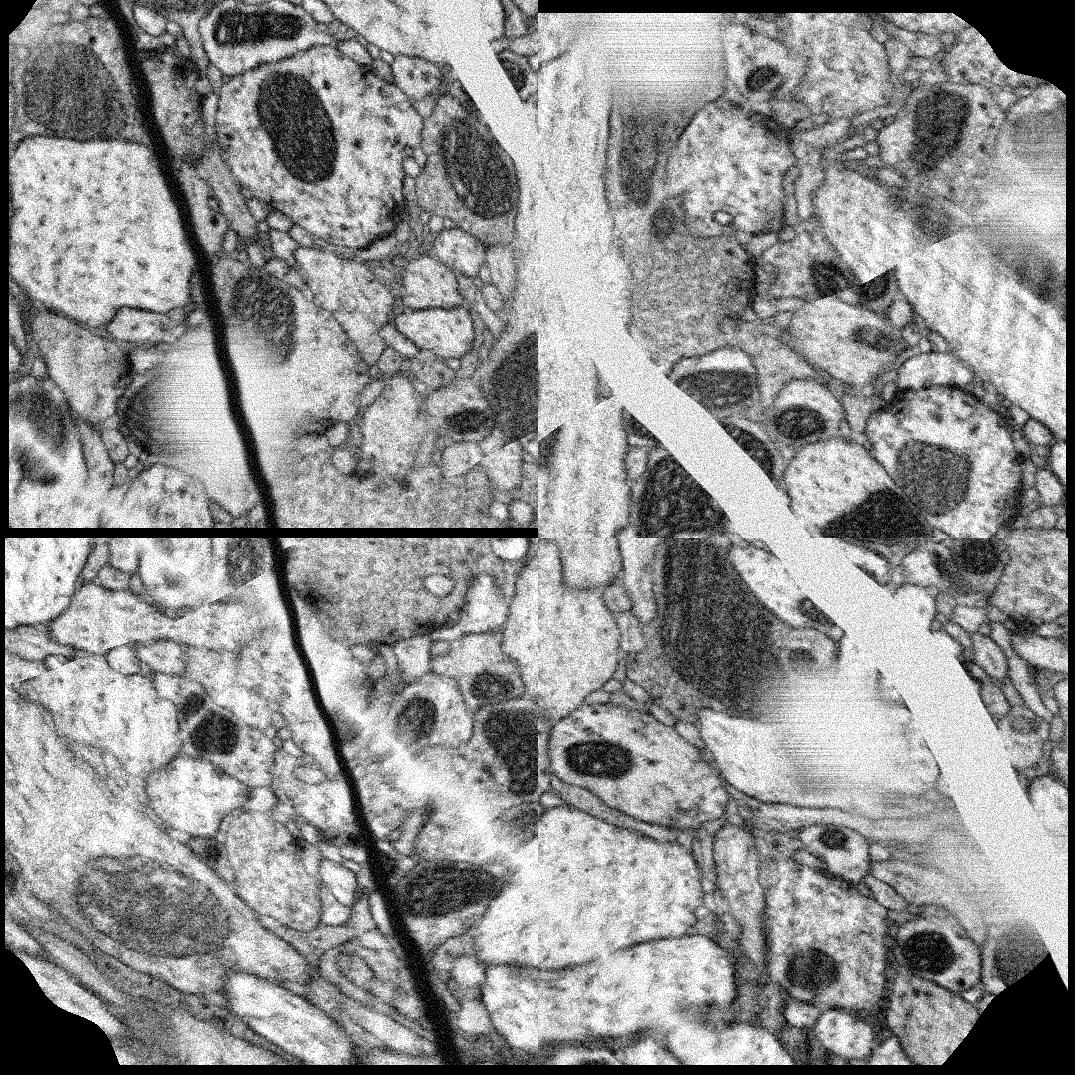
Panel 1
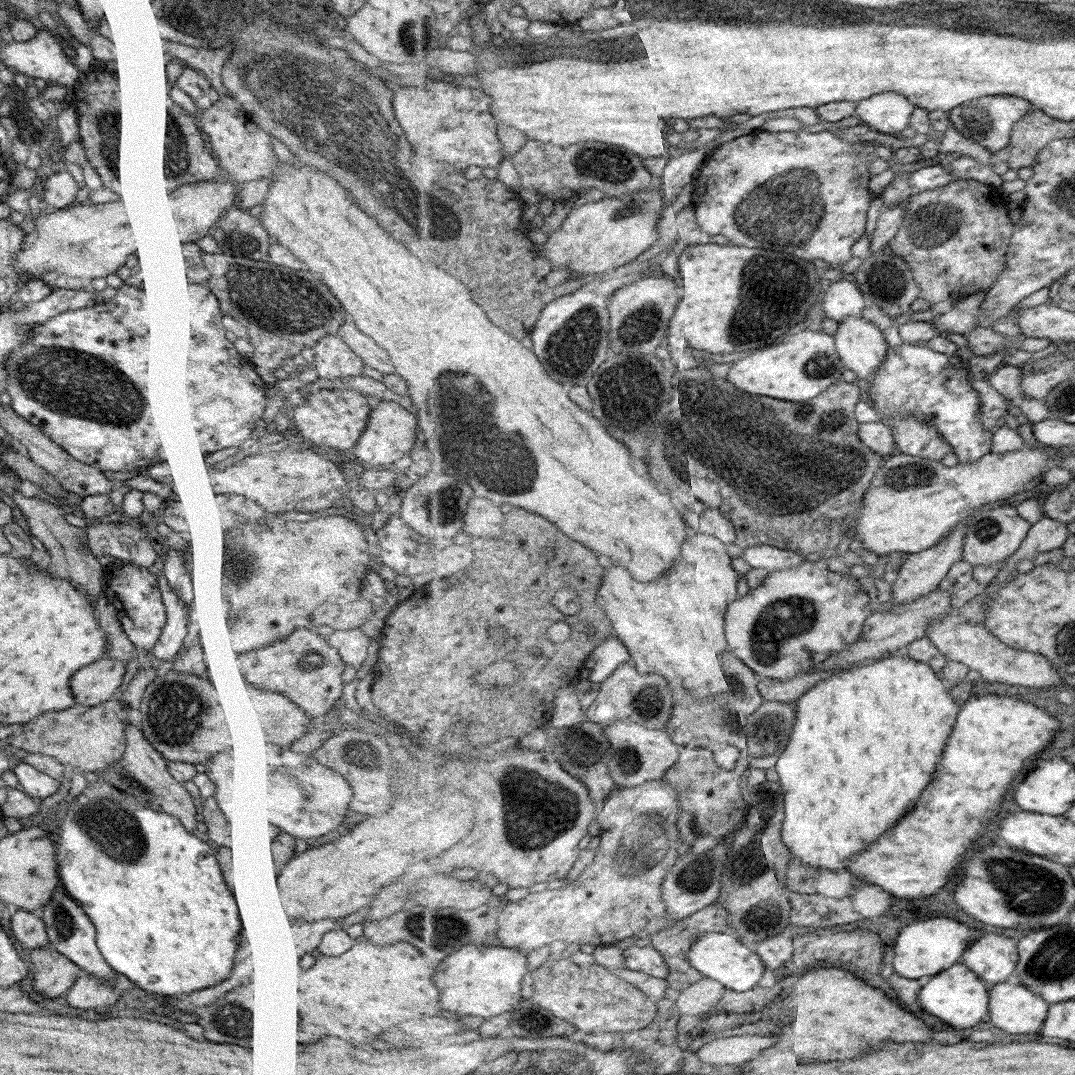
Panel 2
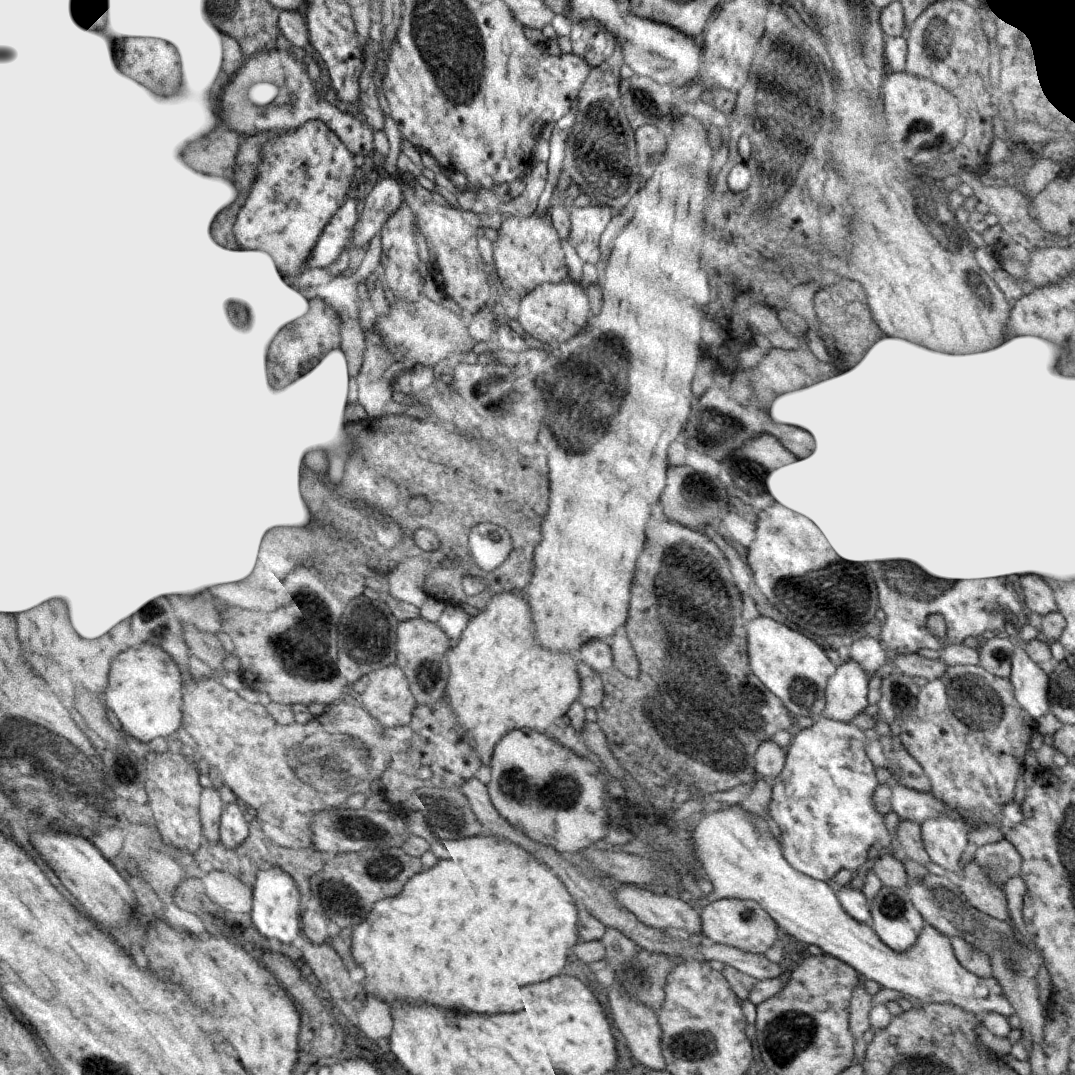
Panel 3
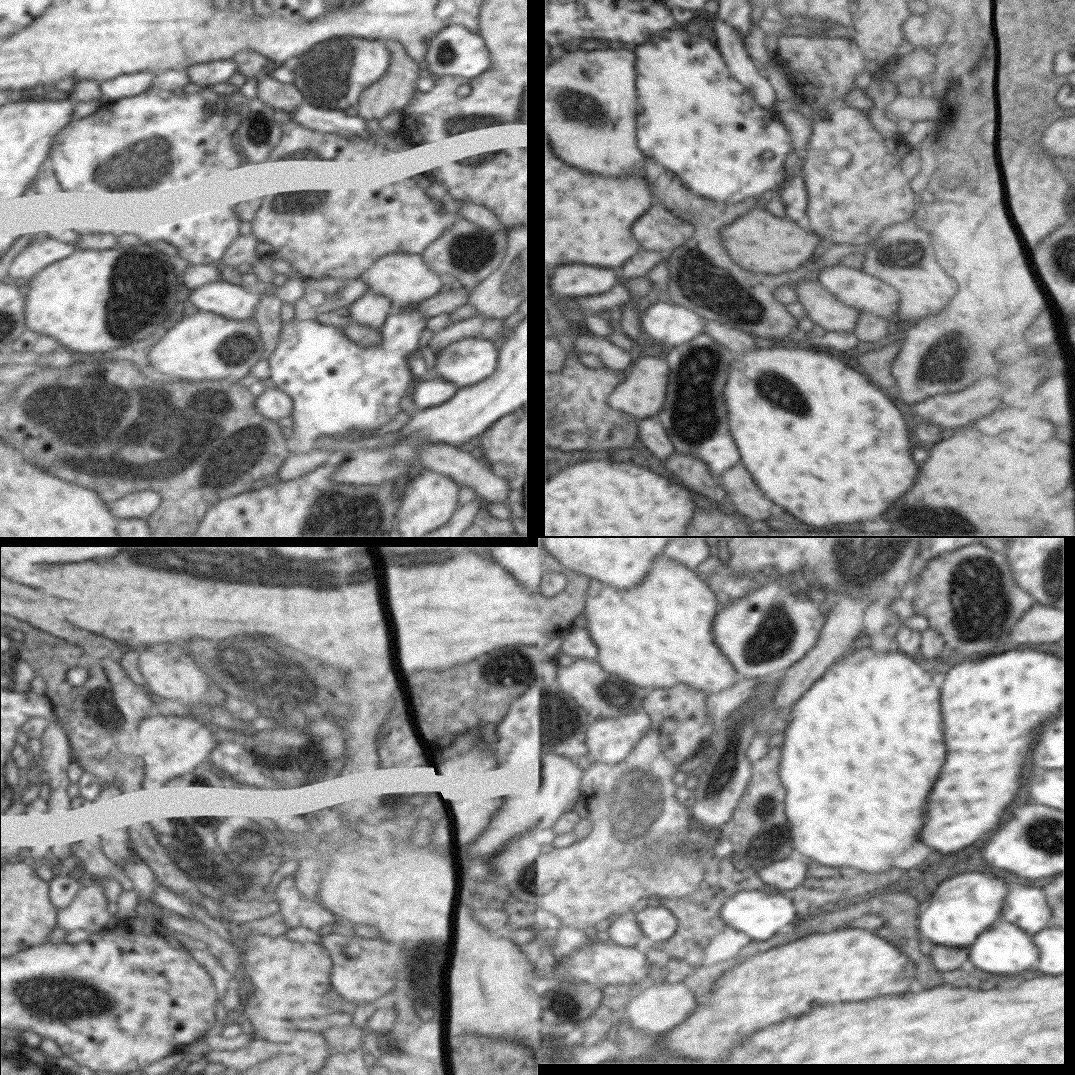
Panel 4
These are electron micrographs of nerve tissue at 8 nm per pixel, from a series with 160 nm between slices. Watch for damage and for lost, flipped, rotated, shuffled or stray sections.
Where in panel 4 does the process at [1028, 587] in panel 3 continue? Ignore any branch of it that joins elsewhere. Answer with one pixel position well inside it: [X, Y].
[213, 72]

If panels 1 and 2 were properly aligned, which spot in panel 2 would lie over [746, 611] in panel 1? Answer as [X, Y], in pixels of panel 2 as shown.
[769, 415]

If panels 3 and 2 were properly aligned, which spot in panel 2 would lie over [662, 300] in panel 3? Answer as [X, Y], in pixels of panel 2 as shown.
[433, 324]

